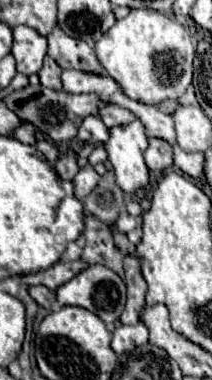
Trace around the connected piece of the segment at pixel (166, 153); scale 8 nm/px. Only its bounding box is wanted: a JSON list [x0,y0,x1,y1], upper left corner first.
[145,139,173,171]

